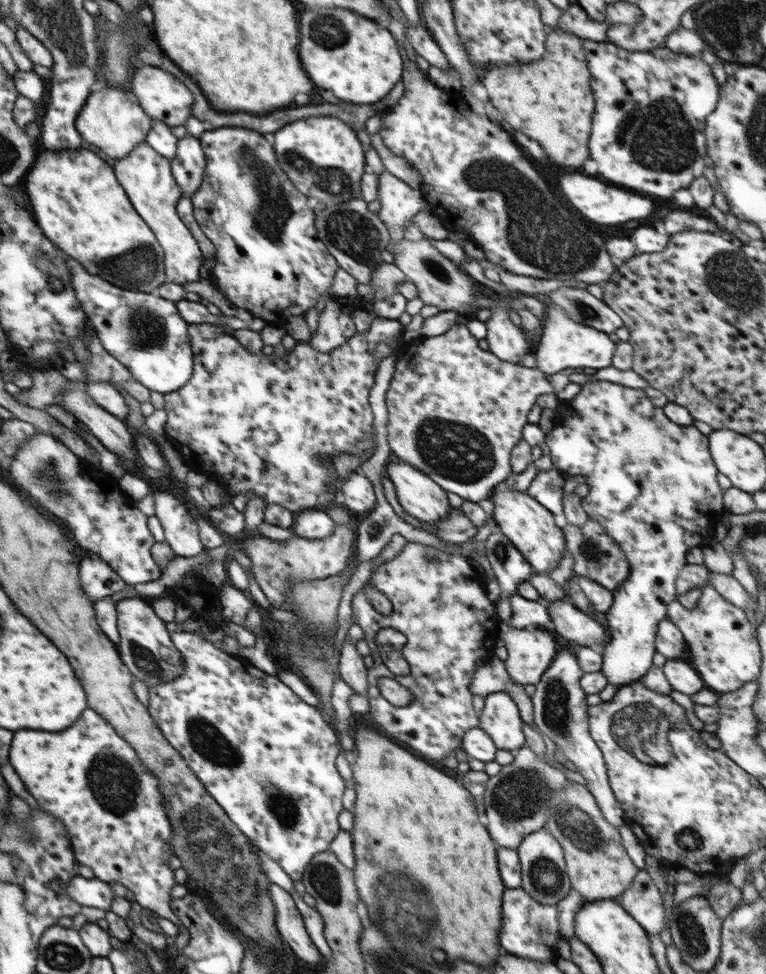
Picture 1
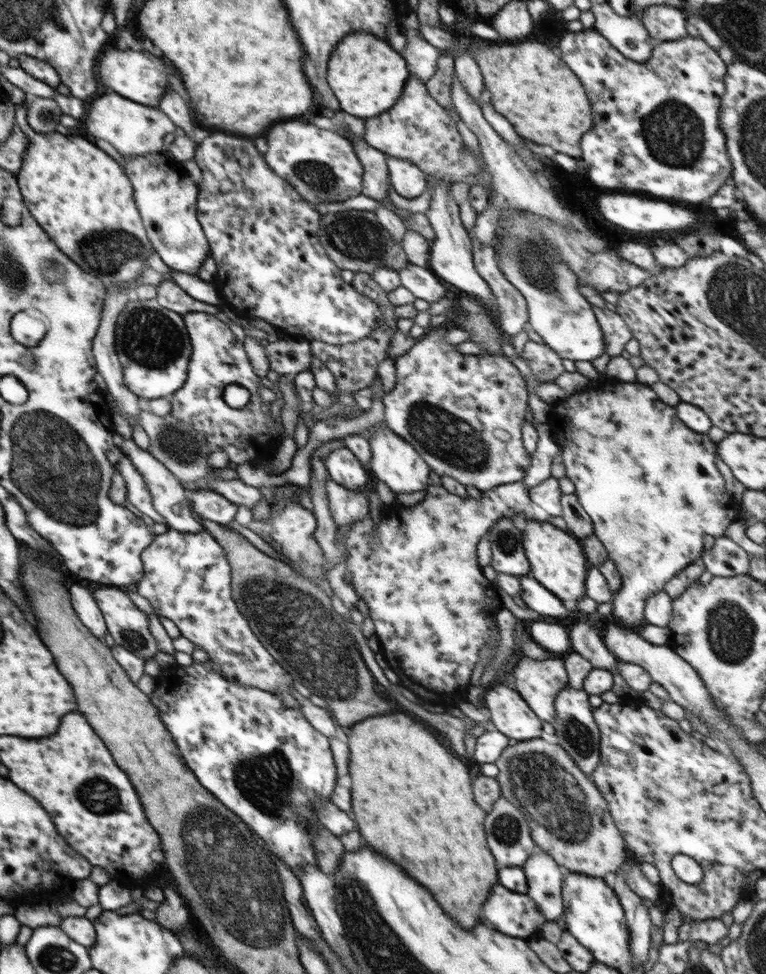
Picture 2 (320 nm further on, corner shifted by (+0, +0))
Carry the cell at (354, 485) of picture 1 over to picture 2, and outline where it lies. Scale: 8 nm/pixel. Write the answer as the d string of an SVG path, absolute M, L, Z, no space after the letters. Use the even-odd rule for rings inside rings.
M346 447L336 448L324 460L331 479L352 490L366 492L366 467Z

